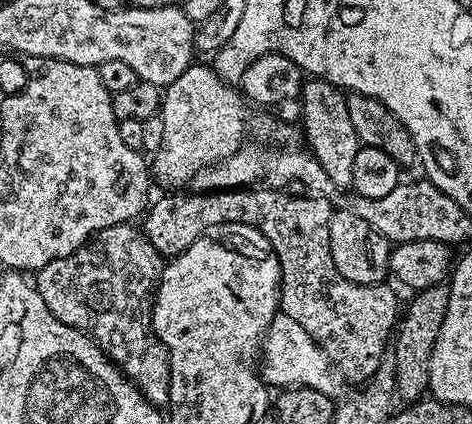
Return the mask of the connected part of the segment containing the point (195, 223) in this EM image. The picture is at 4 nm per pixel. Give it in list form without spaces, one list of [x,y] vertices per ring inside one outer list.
[[[245,187],[238,189],[223,189],[221,192],[191,192],[191,197],[162,197],[145,210],[146,222],[141,222],[140,228],[146,237],[161,253],[163,258],[178,256],[196,239],[203,236],[213,225],[251,225],[266,236],[269,248],[278,256],[282,283],[280,286],[281,312],[292,315],[308,335],[312,335],[322,350],[328,355],[335,369],[347,382],[365,383],[380,367],[380,359],[387,353],[392,341],[392,334],[400,321],[400,303],[398,297],[389,289],[389,284],[361,285],[352,283],[336,271],[336,263],[332,263],[332,251],[328,247],[328,227],[335,206],[329,200],[320,197],[302,195],[289,197],[288,192],[263,187]]]

